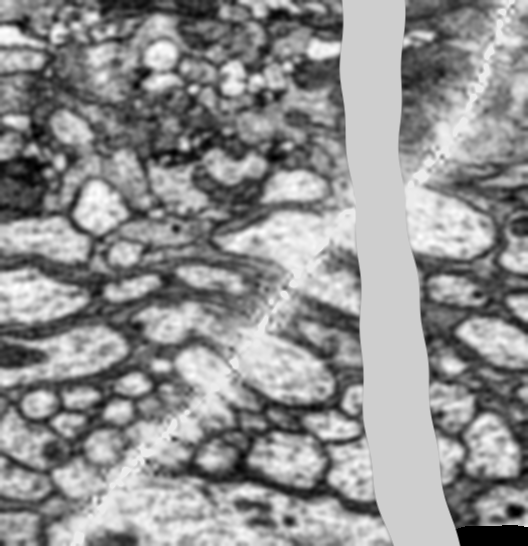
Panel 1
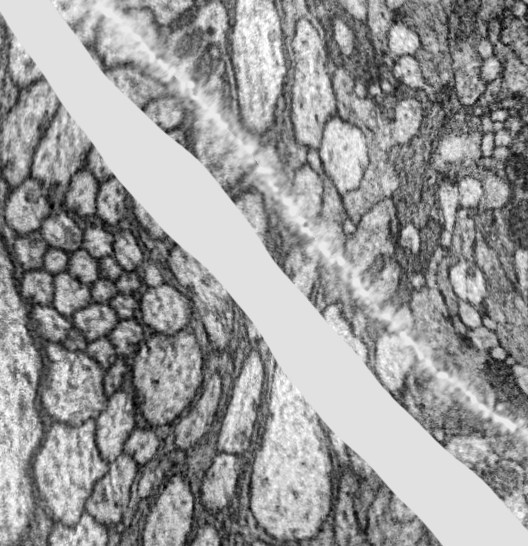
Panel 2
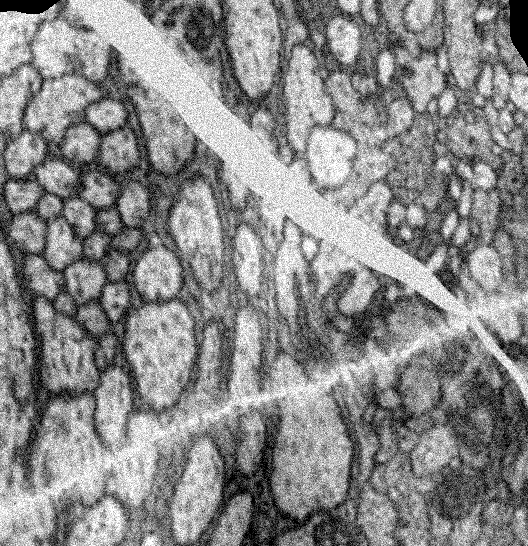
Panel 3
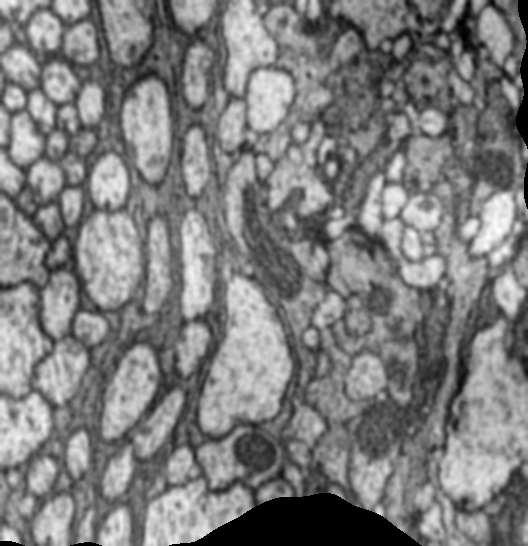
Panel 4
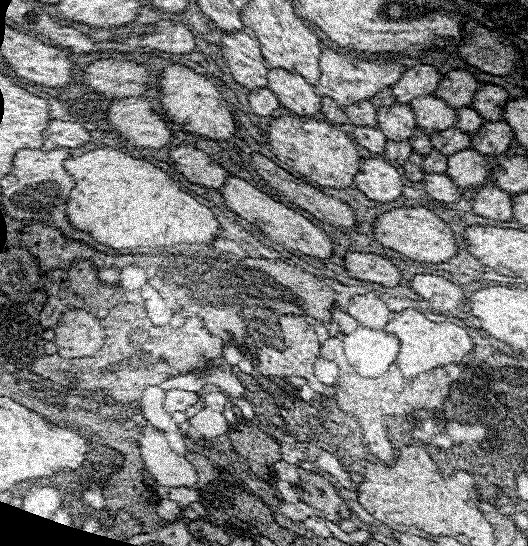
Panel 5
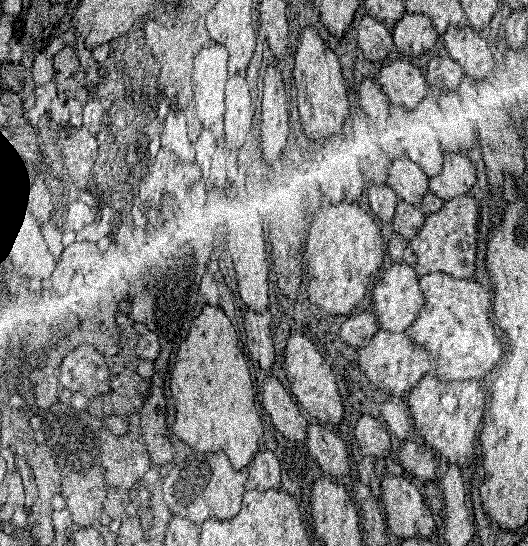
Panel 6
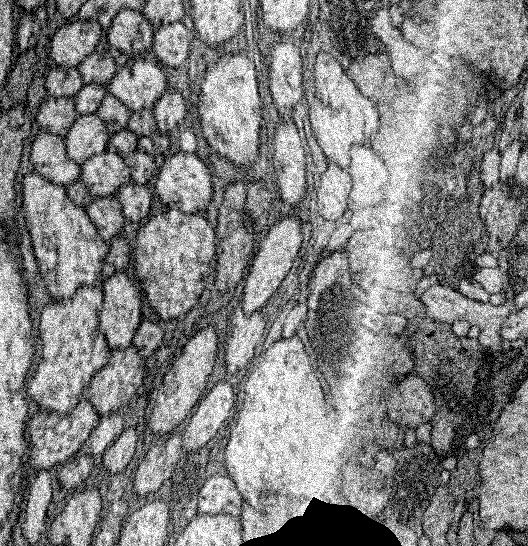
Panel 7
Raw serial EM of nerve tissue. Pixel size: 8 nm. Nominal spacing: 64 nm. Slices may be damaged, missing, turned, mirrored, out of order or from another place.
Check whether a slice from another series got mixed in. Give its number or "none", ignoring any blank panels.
none

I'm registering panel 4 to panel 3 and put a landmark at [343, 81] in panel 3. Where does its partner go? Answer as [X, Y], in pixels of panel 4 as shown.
[285, 12]

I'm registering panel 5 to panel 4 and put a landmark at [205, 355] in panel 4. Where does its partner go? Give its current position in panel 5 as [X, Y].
[175, 168]

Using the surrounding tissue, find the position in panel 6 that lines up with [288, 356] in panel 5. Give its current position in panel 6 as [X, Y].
[165, 186]

